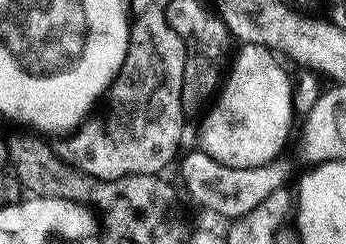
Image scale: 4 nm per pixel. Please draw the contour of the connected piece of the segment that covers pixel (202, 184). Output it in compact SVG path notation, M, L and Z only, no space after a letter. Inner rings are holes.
M196 150L183 160L183 184L187 192L199 204L212 208L221 216L228 216L228 221L234 222L240 216L249 214L253 206L265 202L273 190L281 187L285 174L275 174L275 166L262 164L260 168L234 168L217 162L208 152Z

